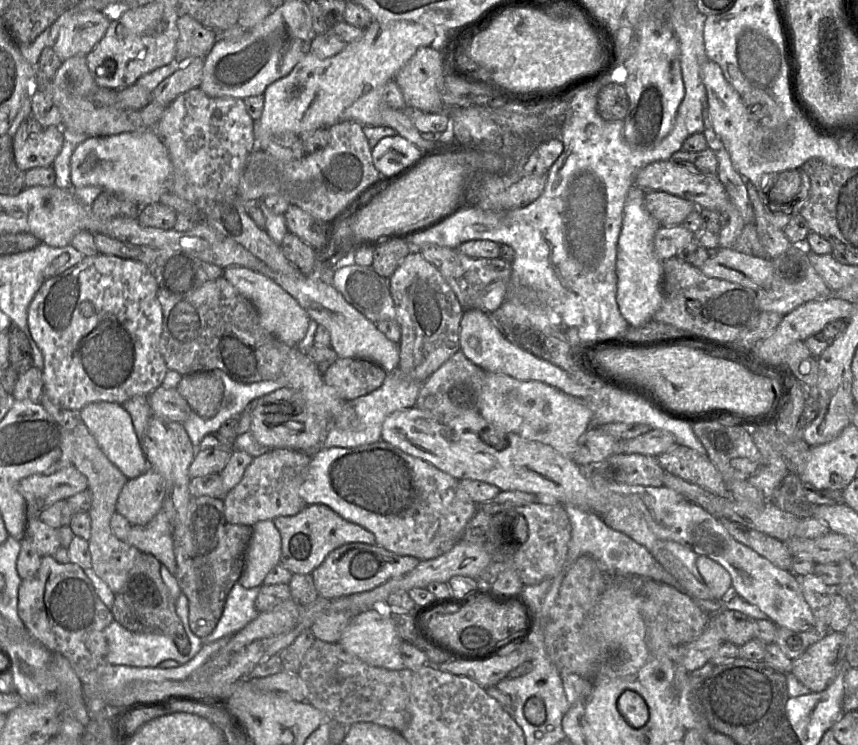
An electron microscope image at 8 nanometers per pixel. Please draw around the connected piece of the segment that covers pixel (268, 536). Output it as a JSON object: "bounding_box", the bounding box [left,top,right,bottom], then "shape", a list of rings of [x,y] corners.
{"bounding_box":[239,520,281,588],"shape":[[[272,520],[253,526],[253,536],[245,554],[245,565],[239,582],[245,588],[263,585],[269,571],[280,563],[281,535]]]}

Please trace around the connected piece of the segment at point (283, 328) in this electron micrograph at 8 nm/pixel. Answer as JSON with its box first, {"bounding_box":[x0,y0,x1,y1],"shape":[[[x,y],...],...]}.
{"bounding_box":[223,266,311,347],"shape":[[[241,266],[226,268],[223,278],[255,305],[262,326],[287,346],[296,347],[306,335],[311,318],[298,301],[274,280]]]}

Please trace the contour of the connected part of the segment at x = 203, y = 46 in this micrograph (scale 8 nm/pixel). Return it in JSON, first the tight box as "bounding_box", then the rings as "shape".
{"bounding_box":[176,15,217,63],"shape":[[[181,15],[177,27],[176,59],[185,63],[194,58],[206,58],[216,42],[217,32],[190,15]]]}

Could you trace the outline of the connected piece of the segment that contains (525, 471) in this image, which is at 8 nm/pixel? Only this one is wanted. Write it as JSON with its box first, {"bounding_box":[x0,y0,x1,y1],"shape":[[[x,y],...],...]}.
{"bounding_box":[382,407,815,632],"shape":[[[418,407],[390,414],[382,426],[382,439],[420,458],[457,480],[487,482],[500,491],[522,491],[553,498],[554,503],[572,505],[602,515],[611,506],[631,506],[643,516],[654,536],[650,550],[660,540],[673,541],[720,564],[730,575],[736,594],[758,607],[780,628],[803,632],[815,623],[804,599],[799,576],[775,566],[757,552],[736,541],[720,518],[666,486],[609,483],[597,474],[587,479],[582,468],[551,446],[501,430],[479,412],[443,417]]]}

